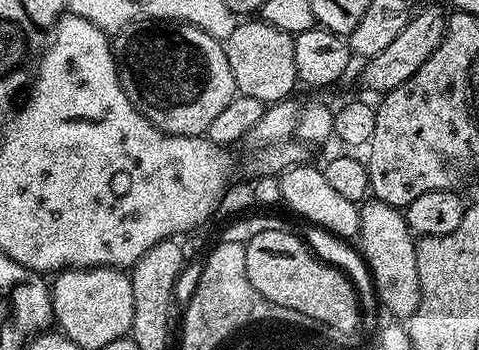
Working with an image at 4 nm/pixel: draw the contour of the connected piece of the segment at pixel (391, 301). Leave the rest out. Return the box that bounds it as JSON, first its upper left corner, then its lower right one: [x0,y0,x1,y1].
[357,200,421,320]

